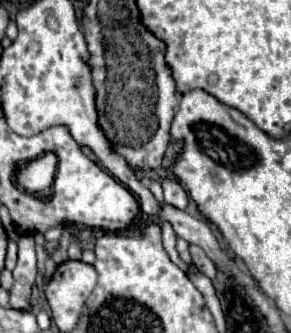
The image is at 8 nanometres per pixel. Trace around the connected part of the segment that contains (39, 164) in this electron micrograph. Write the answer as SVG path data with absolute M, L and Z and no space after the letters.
M41 155L18 167L16 183L18 187L36 195L38 199L48 199L51 195L56 166L57 159L54 156Z

